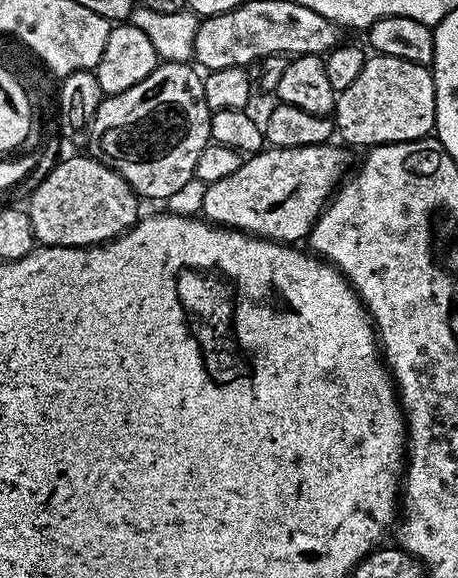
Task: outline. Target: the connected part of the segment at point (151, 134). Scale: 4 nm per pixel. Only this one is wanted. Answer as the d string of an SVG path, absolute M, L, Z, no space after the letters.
M158 62L157 68L147 77L143 77L143 81L131 85L131 89L123 89L123 93L118 95L105 95L97 107L92 123L89 125L87 132L88 154L101 163L107 164L113 171L117 171L123 177L123 181L127 181L127 185L131 185L133 192L142 200L159 199L159 201L165 201L173 193L182 189L187 181L191 181L195 177L195 165L199 165L199 153L203 153L205 146L211 142L209 137L209 116L211 112L205 96L205 81L200 74L198 76L197 74L199 74L198 68L188 62Z

